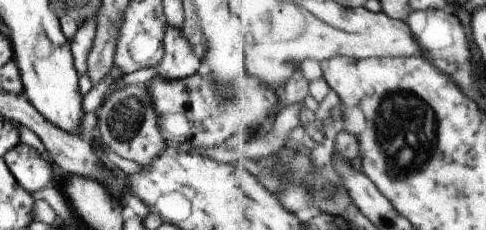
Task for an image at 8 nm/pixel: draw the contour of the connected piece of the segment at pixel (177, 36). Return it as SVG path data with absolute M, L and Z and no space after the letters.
M168 21L164 25L163 42L163 58L156 70L166 81L184 79L203 69L202 60L194 55L192 47L181 29L170 27Z

